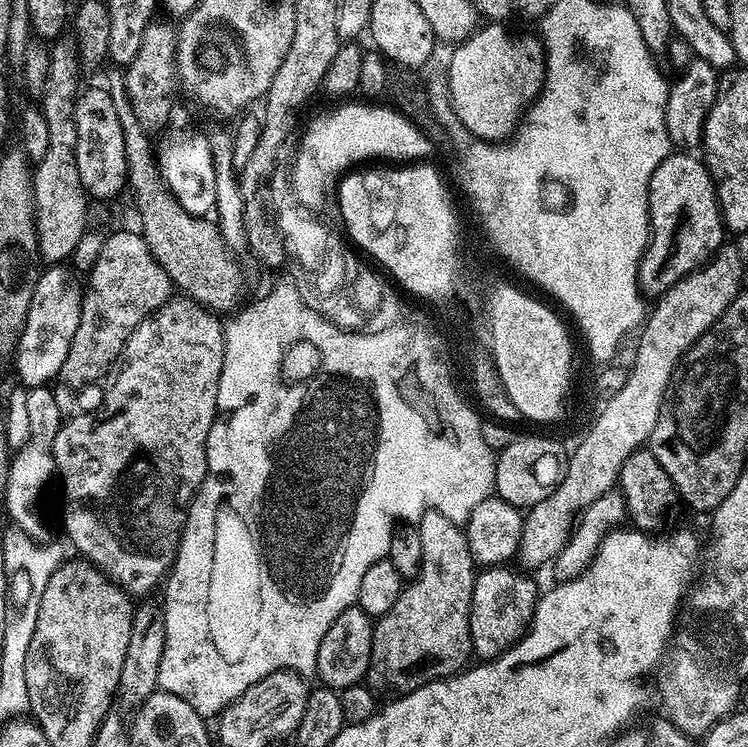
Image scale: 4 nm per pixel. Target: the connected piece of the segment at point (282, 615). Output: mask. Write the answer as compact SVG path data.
M280 284L273 290L269 296L264 296L261 300L256 300L252 305L249 303L243 307L229 322L223 325L224 329L224 361L222 362L222 374L218 382L218 402L216 403L216 420L212 424L212 429L208 435L208 472L204 475L204 481L196 491L196 497L188 506L188 521L184 523L184 533L180 539L180 549L176 551L176 561L172 563L172 571L166 577L164 588L164 605L162 611L164 614L164 625L166 626L166 636L164 649L162 650L162 662L158 670L158 688L161 692L169 692L177 695L183 701L188 702L190 706L198 712L203 718L219 717L227 704L233 704L244 691L254 682L266 678L275 672L295 672L297 674L315 673L316 663L318 662L318 646L322 646L322 638L326 638L326 630L334 626L338 614L342 614L347 608L353 607L358 598L358 585L362 582L366 570L374 566L374 562L385 559L388 555L390 546L390 534L394 527L392 515L396 512L396 504L425 504L423 507L428 510L441 512L450 522L461 526L467 525L470 514L478 502L482 502L488 496L493 495L496 482L496 456L490 447L483 442L483 436L480 433L482 425L481 418L476 417L477 409L467 404L462 397L456 393L456 388L452 385L452 375L450 370L443 370L436 364L432 352L428 352L428 338L418 329L406 329L401 331L390 330L372 338L354 338L354 336L345 336L335 329L329 328L322 318L318 318L315 310L306 303L305 297L300 297L300 292L292 284Z

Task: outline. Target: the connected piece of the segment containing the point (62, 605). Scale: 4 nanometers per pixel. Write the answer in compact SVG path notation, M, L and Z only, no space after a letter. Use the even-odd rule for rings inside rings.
M75 559L69 564L68 561L61 563L46 584L46 590L42 591L38 620L30 644L44 644L44 648L32 648L32 656L36 656L36 660L44 660L48 668L60 668L64 676L72 676L72 680L68 680L64 688L68 688L68 692L76 692L76 700L84 700L84 704L88 704L88 712L92 712L88 720L92 720L92 724L98 727L118 690L118 678L122 678L122 662L126 658L126 646L130 642L134 608L133 605L128 605L129 597L103 573L83 559Z

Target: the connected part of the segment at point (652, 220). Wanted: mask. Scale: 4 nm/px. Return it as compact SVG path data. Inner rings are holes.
M676 150L669 154L654 170L648 187L648 223L650 235L644 257L640 259L640 290L652 298L664 295L665 290L686 278L695 268L701 268L725 243L726 229L720 216L720 203L716 197L716 184L708 173L708 166L699 155Z

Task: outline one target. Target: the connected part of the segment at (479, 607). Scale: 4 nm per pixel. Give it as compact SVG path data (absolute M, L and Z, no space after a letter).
M488 566L476 573L470 606L470 638L473 653L484 662L495 660L519 642L536 609L538 591L535 582L528 577L531 575L508 567L512 566Z

